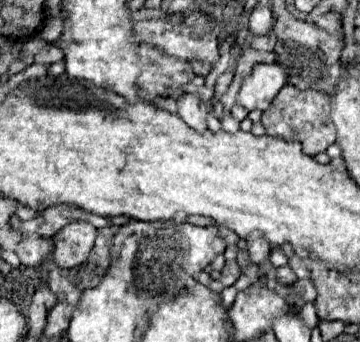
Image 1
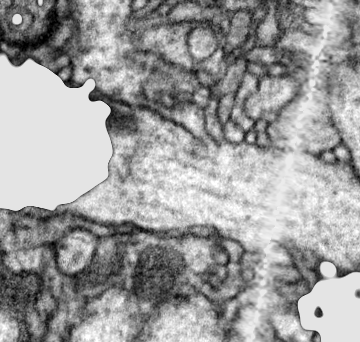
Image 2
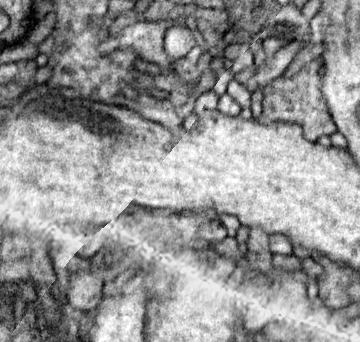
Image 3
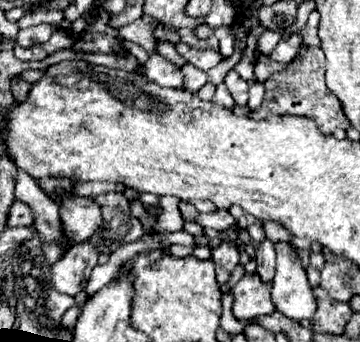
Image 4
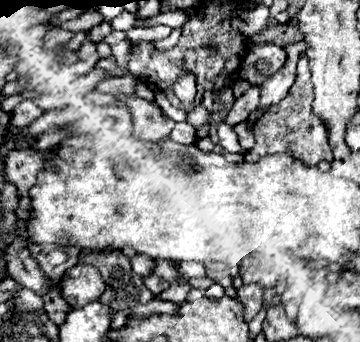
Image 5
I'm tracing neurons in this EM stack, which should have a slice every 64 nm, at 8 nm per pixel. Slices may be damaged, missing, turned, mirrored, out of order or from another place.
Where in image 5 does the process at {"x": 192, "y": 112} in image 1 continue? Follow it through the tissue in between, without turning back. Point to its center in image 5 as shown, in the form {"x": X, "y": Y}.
{"x": 152, "y": 123}

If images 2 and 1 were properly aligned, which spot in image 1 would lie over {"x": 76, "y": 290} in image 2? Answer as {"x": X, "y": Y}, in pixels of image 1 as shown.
{"x": 74, "y": 282}

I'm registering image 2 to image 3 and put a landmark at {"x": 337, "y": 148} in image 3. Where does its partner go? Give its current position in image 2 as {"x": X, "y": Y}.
{"x": 342, "y": 162}

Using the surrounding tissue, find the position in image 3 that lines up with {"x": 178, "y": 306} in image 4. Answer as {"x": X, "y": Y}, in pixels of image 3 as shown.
{"x": 189, "y": 319}

